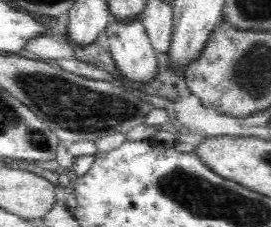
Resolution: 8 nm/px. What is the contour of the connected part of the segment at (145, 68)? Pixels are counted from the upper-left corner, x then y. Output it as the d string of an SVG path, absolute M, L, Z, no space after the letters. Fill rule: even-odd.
M141 20L109 24L105 32L117 70L129 82L135 84L152 82L158 72L158 60Z

